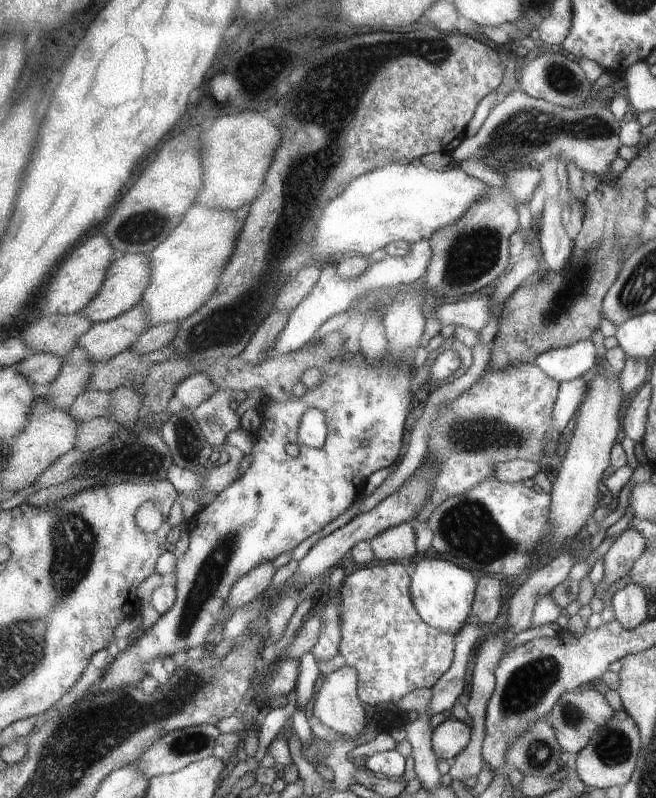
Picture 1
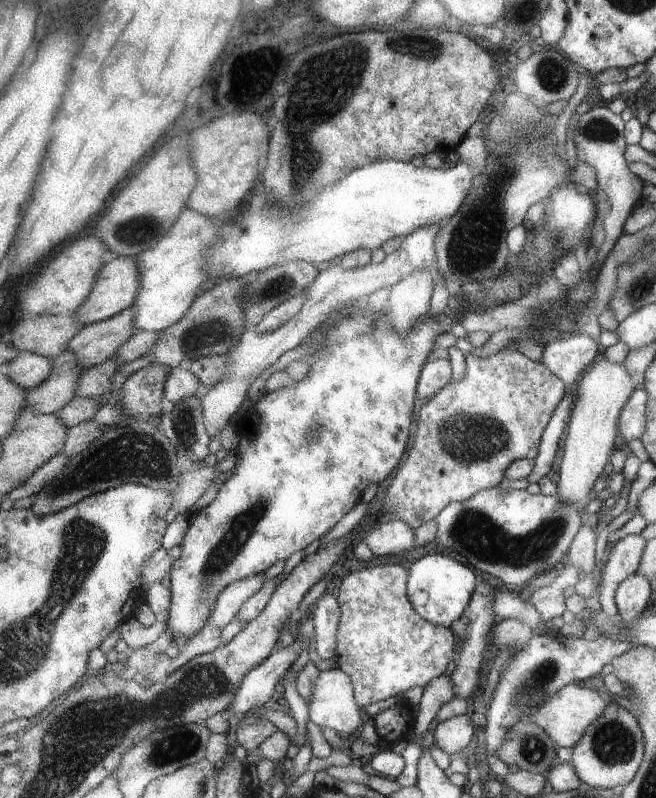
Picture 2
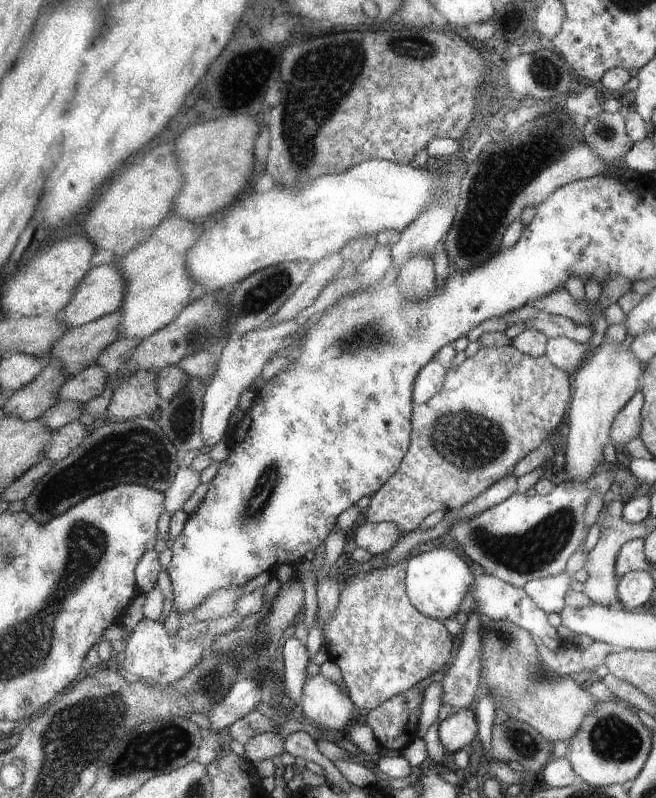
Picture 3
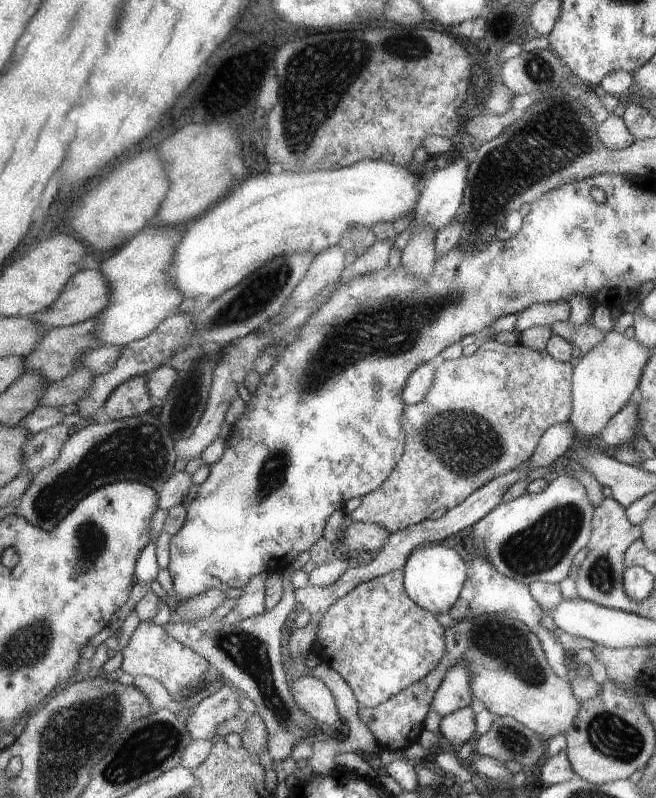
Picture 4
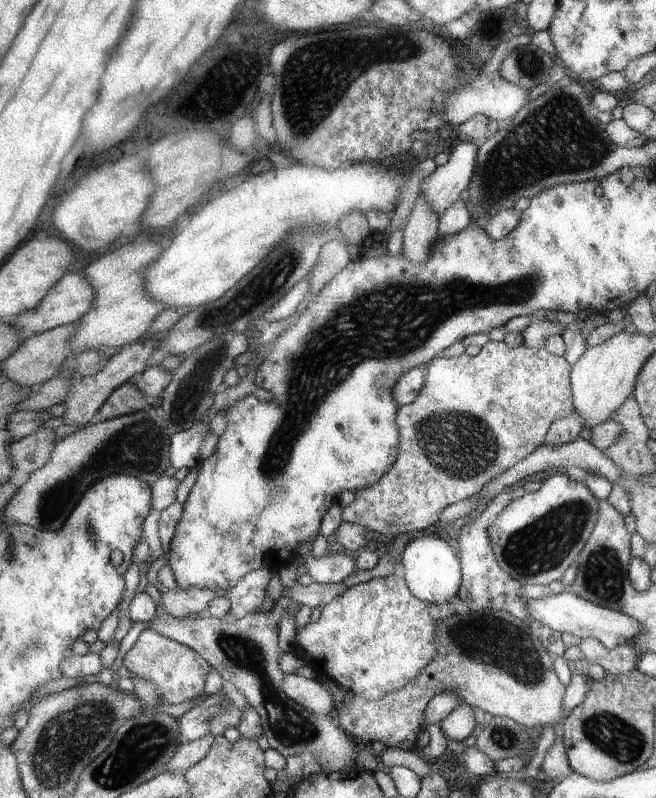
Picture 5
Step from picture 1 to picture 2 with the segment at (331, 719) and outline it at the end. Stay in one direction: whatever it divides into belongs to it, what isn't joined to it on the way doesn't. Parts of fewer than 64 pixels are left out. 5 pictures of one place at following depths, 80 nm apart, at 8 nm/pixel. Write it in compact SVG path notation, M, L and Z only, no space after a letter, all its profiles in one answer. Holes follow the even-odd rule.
M341 667L321 672L313 681L309 699L310 720L319 727L331 728L341 736L355 737L363 726L363 712L354 693L352 676Z

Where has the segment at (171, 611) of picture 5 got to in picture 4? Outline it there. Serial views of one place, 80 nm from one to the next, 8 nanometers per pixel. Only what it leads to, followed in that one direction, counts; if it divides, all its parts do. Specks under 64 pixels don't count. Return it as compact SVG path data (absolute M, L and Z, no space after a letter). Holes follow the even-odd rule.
M210 589L193 599L178 602L177 616L184 621L195 621L204 617L215 617L215 610L227 599L223 589Z

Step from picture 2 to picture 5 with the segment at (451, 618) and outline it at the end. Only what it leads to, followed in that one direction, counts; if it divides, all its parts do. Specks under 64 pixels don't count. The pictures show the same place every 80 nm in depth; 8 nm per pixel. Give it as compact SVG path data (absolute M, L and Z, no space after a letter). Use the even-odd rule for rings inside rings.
M433 532L426 533L422 538L413 538L400 558L407 586L420 600L440 605L449 602L459 593L463 577L461 559L445 539L439 538Z

